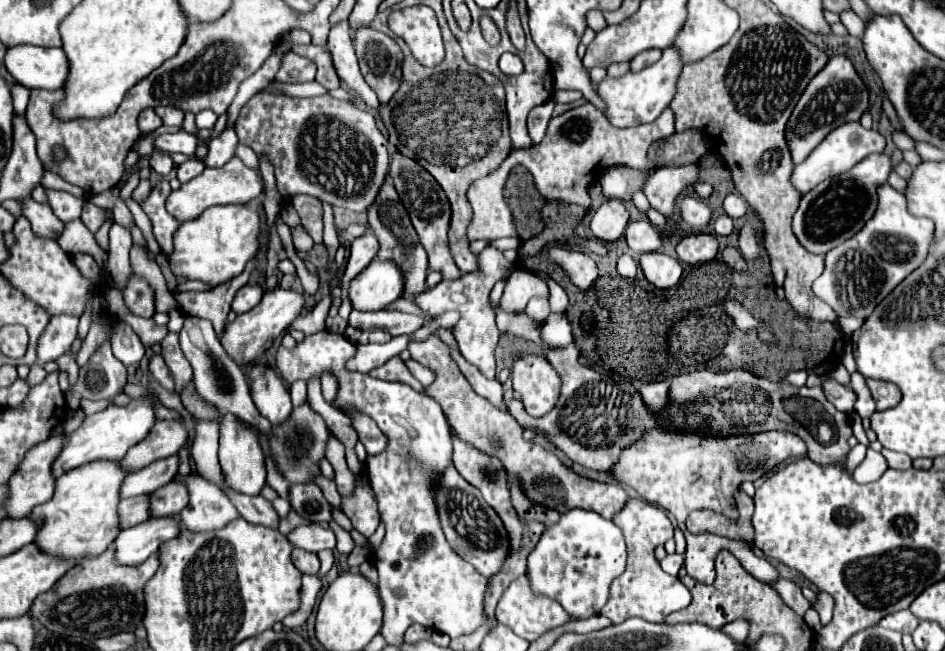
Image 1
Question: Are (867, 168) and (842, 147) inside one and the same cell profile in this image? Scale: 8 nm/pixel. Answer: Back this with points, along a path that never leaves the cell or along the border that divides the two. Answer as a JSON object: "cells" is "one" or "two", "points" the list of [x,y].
{"cells":"two","points":[[803,194],[811,191],[818,183],[849,171],[856,163],[865,159],[868,155],[884,152]]}

